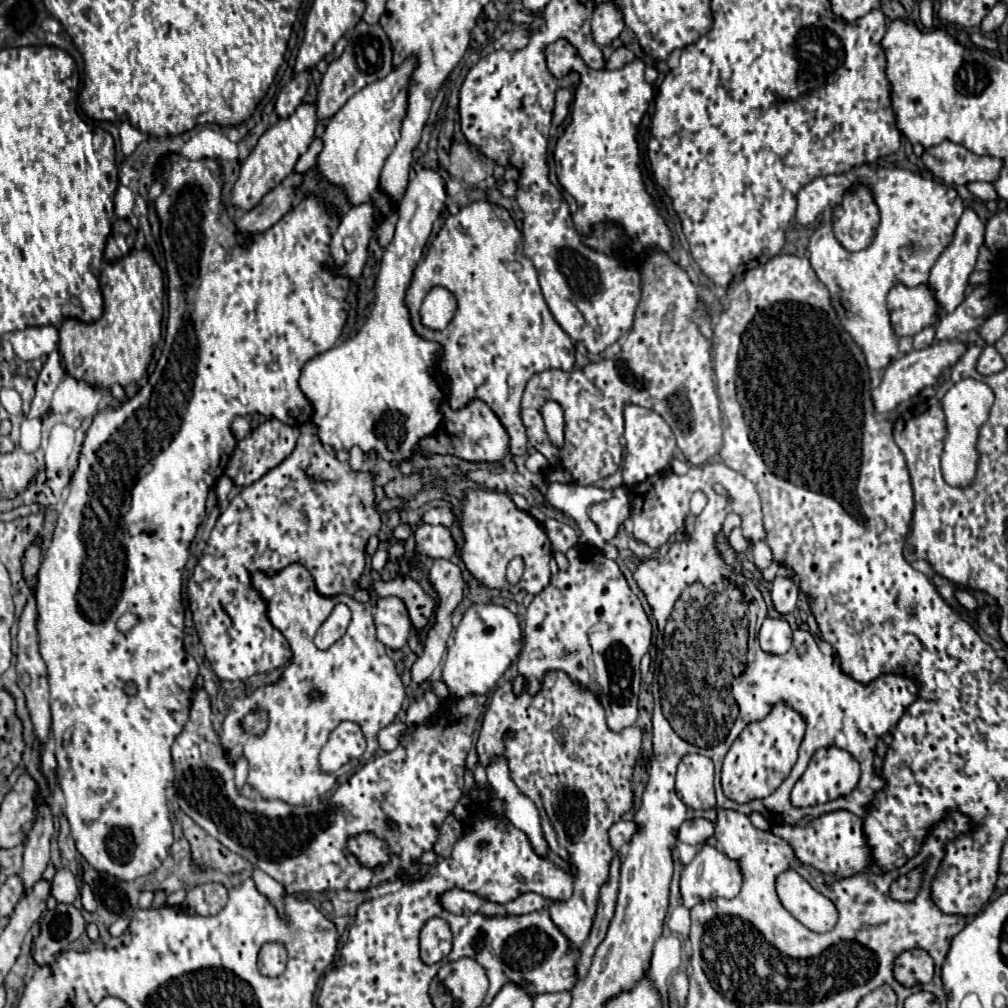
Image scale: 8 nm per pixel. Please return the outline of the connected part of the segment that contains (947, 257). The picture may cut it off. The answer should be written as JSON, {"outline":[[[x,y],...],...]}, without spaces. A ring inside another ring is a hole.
{"outline":[[[967,208],[963,212],[955,232],[953,232],[951,244],[945,248],[945,252],[939,256],[939,260],[935,262],[935,266],[931,270],[929,286],[933,288],[937,302],[941,304],[941,308],[945,308],[945,312],[953,312],[961,304],[961,300],[965,298],[969,276],[971,276],[971,272],[975,268],[979,246],[983,244],[983,232],[985,232],[985,224],[979,220],[979,216],[971,208]]]}

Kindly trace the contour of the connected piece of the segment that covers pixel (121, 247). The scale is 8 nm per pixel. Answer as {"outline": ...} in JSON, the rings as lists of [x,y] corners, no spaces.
{"outline":[[[111,234],[109,240],[107,240],[107,248],[105,248],[105,260],[113,262],[113,260],[125,256],[127,252],[129,252],[129,246],[125,244],[125,238]]]}

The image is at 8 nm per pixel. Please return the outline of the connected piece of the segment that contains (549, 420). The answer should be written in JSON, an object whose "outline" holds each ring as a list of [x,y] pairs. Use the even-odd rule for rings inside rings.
{"outline":[[[549,400],[543,410],[543,420],[545,420],[545,428],[547,428],[547,434],[549,434],[549,440],[553,442],[553,446],[561,448],[563,446],[563,410],[557,402]]]}

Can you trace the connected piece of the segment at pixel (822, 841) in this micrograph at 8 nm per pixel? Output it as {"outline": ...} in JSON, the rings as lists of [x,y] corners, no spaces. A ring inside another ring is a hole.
{"outline":[[[835,810],[821,814],[819,818],[813,818],[805,826],[791,826],[781,824],[771,828],[773,834],[789,842],[795,856],[823,874],[833,874],[837,878],[851,878],[855,874],[861,874],[869,866],[869,848],[865,848],[865,834],[863,834],[863,818],[847,812],[847,810]]]}

